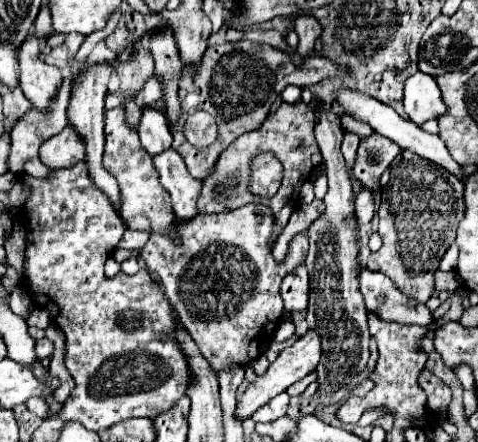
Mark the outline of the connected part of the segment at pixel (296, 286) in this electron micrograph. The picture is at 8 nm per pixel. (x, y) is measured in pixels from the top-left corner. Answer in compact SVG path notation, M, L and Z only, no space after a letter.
M299 265L285 275L281 283L281 297L285 301L285 309L305 311L309 299L309 273L305 265Z

